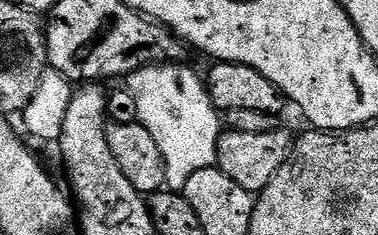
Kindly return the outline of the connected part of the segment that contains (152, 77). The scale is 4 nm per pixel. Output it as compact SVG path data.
M184 63L143 65L126 79L130 95L138 105L138 122L154 135L166 163L167 188L183 191L194 171L211 169L216 163L218 139L222 132L221 114L212 105L205 82Z

